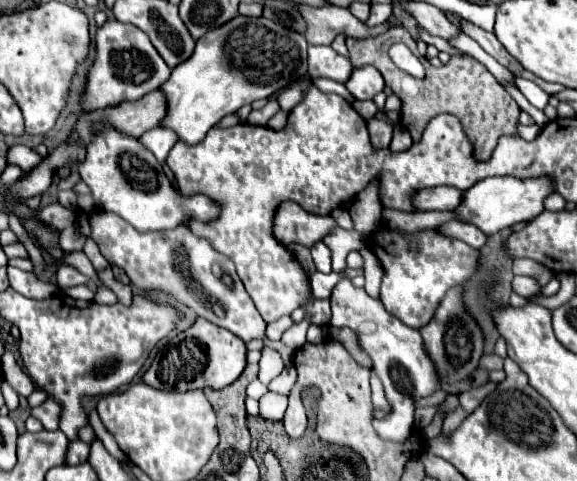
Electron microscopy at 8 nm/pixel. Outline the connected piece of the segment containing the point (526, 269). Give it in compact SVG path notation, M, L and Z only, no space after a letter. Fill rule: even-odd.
M513 259L514 275L526 275L531 277L540 276L540 285L544 287L553 277L553 272L537 263L529 261L529 259Z

